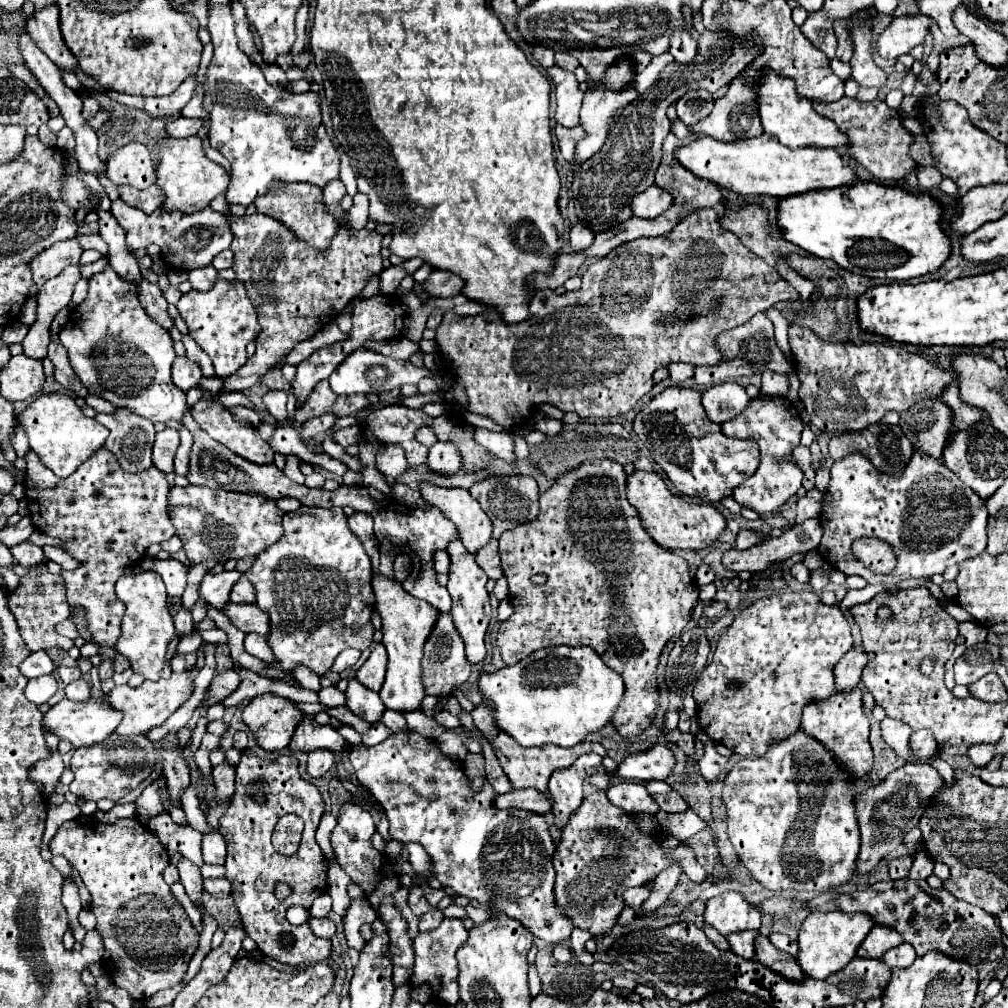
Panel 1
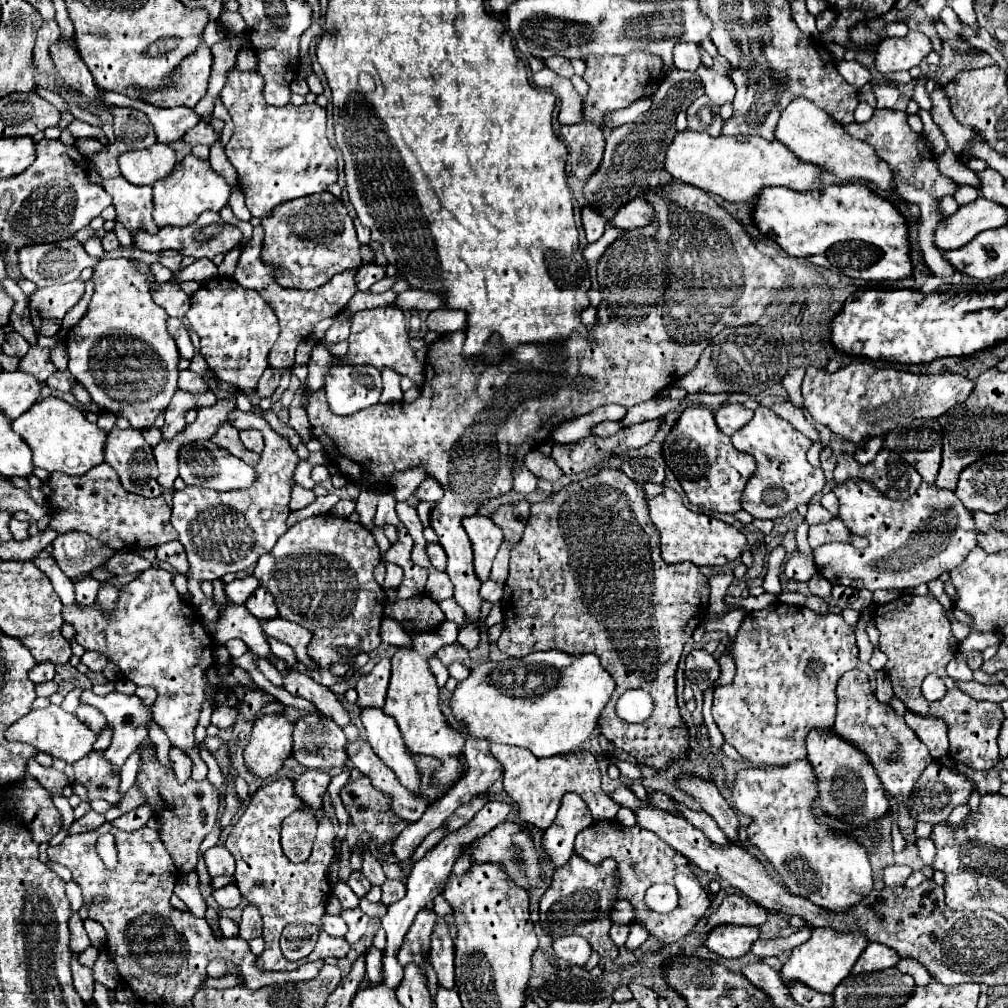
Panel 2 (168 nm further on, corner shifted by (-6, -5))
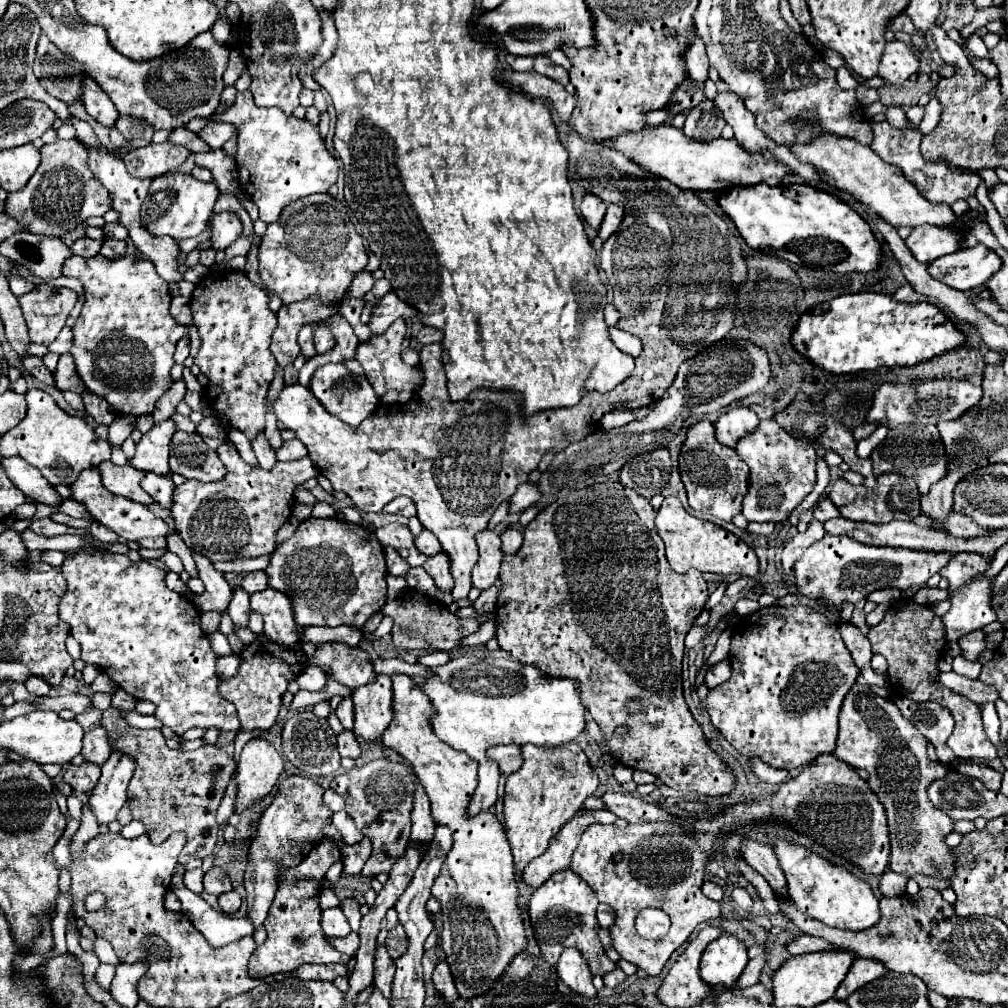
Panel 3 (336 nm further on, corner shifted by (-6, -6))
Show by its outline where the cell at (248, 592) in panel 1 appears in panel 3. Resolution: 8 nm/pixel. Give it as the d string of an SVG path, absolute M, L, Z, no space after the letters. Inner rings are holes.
M265 588L263 592L255 592L251 596L251 608L263 616L267 638L289 648L297 644L297 632L301 626L293 620L291 602L287 596L273 588Z

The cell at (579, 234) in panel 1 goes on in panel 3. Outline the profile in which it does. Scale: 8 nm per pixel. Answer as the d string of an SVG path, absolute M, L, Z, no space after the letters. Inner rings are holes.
M587 194L587 196L583 198L583 202L581 202L581 214L583 214L585 222L587 222L593 230L597 230L597 228L601 226L601 220L603 220L603 216L605 216L605 210L607 210L605 202L603 202L601 198L597 198L595 194Z

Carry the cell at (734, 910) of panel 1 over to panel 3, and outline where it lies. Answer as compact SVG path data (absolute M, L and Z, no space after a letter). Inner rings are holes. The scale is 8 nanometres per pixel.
M723 934L705 948L701 956L701 978L713 986L733 986L747 962L747 946L737 936Z

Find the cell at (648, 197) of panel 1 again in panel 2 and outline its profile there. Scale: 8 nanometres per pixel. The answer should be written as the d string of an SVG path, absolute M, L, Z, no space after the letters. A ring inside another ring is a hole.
M637 197L619 207L615 217L611 219L611 225L619 229L635 229L651 221L653 221L653 207L649 207L649 203Z

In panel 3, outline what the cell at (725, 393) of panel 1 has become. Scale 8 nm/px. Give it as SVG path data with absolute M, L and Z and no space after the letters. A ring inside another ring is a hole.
M739 406L719 416L719 420L715 422L715 434L721 444L735 448L737 440L747 432L755 430L757 424L759 424L757 414L747 406Z

